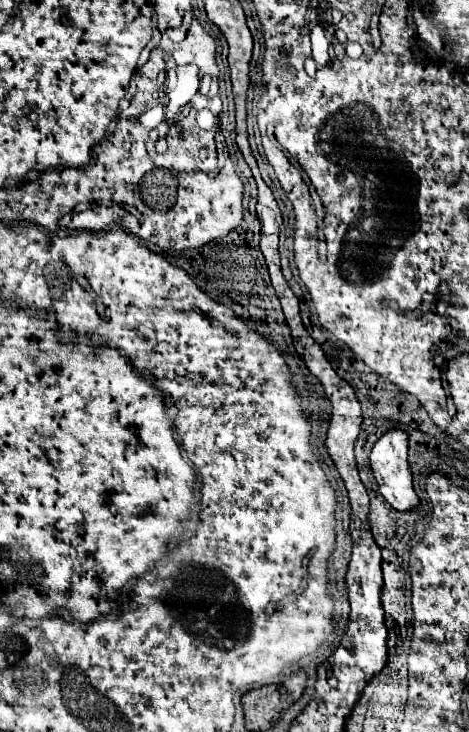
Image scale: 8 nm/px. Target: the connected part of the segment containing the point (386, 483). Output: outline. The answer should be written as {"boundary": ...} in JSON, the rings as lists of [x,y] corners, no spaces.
{"boundary":[[[402,430],[386,432],[372,448],[370,466],[380,484],[382,496],[386,498],[388,504],[394,504],[394,510],[410,512],[420,506],[420,500],[412,486],[412,472],[410,472],[410,464],[408,464],[408,434],[406,432],[402,432]]]}

